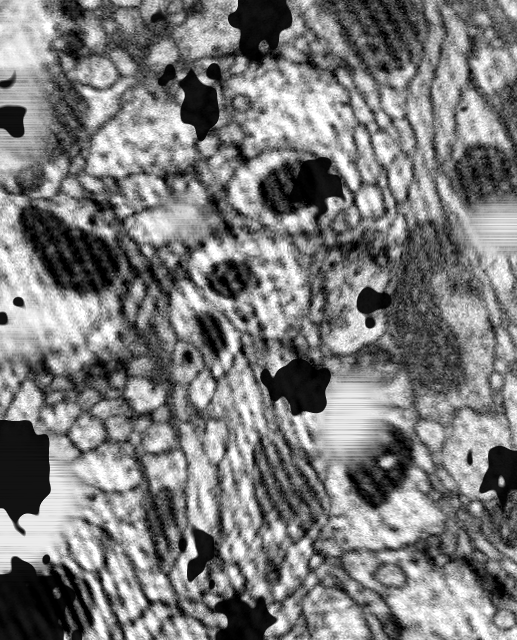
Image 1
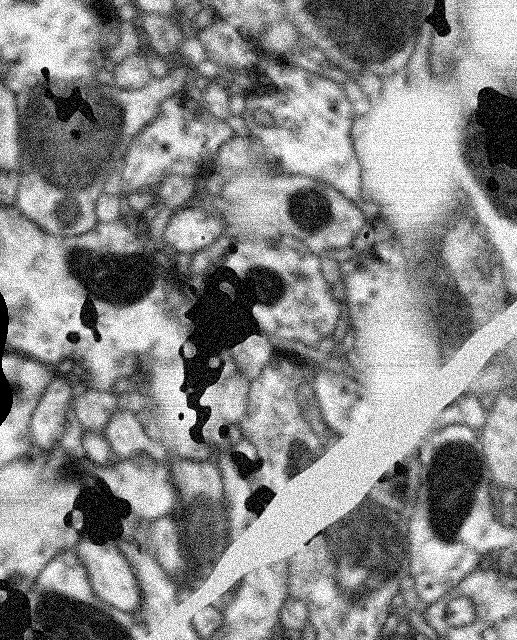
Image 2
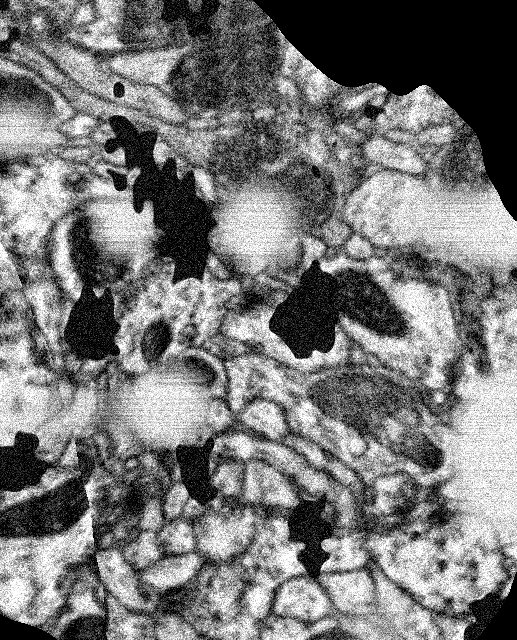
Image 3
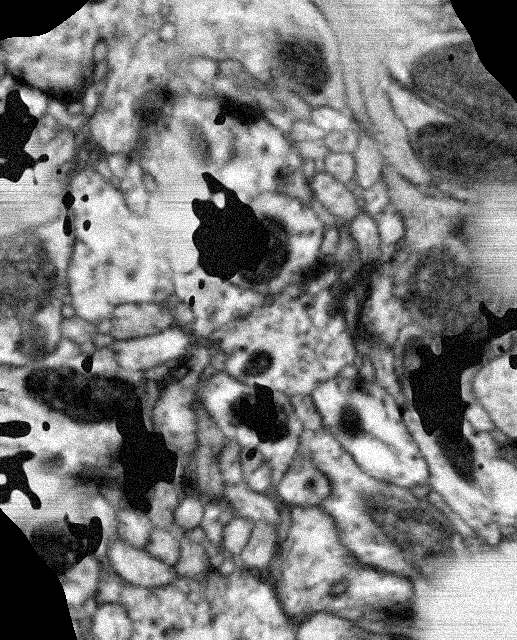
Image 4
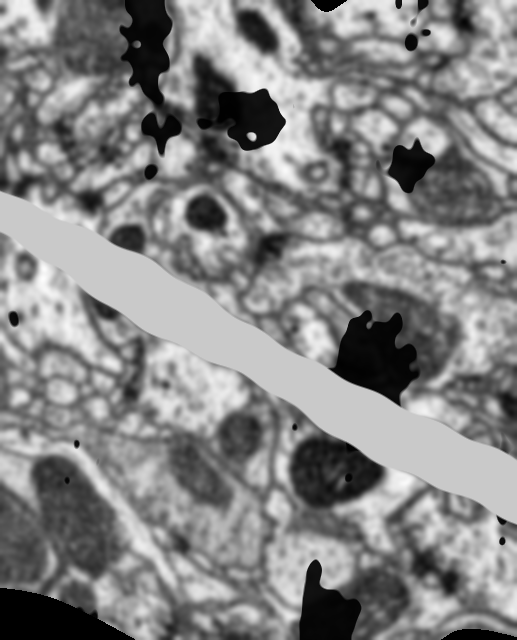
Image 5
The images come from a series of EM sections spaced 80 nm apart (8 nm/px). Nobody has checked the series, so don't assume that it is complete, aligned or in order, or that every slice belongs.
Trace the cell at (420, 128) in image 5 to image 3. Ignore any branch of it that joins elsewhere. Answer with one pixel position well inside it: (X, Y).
(218, 539)

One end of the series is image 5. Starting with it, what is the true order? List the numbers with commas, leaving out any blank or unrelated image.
5, 2, 1, 3, 4

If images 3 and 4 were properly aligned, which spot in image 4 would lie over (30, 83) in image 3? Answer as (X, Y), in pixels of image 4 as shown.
(325, 49)

